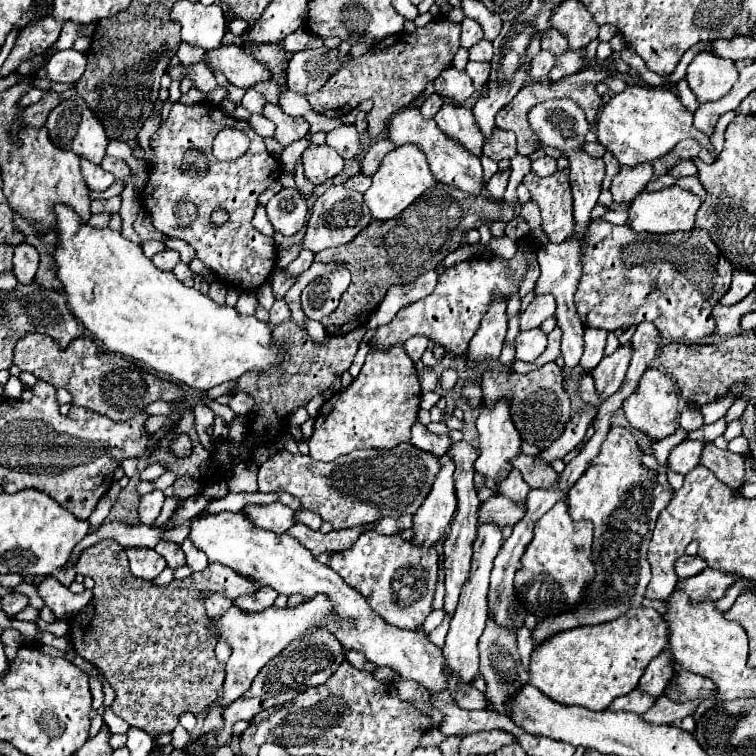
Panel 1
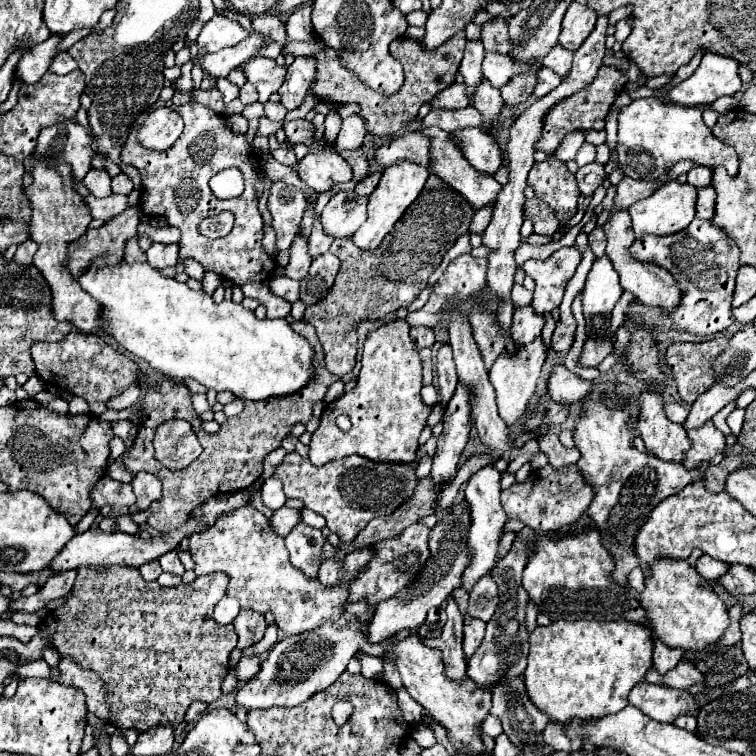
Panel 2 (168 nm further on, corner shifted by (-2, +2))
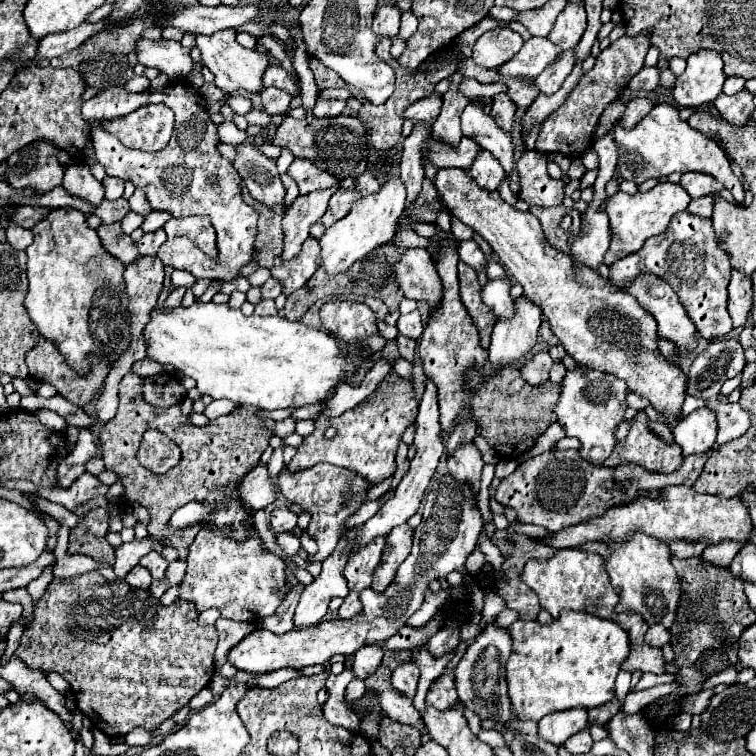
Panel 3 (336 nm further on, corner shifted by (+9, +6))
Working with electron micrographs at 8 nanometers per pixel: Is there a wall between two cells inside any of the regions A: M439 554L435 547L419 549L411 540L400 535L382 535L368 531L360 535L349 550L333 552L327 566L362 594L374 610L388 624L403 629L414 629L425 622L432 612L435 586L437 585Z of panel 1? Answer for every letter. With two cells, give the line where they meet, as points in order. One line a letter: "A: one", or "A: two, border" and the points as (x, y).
A: one

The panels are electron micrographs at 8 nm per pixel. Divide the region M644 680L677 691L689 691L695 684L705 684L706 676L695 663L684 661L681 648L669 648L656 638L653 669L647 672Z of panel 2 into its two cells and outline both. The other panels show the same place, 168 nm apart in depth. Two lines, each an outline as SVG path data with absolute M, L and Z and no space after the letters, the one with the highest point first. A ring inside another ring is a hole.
M655 639L653 670L664 675L670 669L676 668L676 665L680 663L680 659L683 659L681 648L669 648L660 639Z
M680 659L676 668L670 669L666 674L661 675L651 669L644 677L646 682L675 688L677 691L689 691L695 684L705 684L706 676L699 670L695 663L686 662Z

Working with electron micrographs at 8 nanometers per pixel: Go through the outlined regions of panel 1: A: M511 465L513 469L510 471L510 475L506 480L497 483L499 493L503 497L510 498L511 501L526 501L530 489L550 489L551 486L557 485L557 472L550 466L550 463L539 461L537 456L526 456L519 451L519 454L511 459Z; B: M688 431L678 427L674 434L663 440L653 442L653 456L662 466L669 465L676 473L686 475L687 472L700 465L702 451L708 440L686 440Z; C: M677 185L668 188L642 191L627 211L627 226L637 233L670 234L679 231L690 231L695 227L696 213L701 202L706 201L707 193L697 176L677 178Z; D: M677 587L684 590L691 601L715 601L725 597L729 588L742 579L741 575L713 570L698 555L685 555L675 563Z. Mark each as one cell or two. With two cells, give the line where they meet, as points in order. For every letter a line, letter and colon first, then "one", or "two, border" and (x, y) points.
A: two, border (513, 469), (516, 469), (521, 474), (525, 483), (530, 488)
B: two, border (686, 440), (680, 442), (669, 452), (666, 460), (667, 464)
C: two, border (677, 185), (693, 193), (701, 201)
D: two, border (706, 567), (698, 573), (678, 580)

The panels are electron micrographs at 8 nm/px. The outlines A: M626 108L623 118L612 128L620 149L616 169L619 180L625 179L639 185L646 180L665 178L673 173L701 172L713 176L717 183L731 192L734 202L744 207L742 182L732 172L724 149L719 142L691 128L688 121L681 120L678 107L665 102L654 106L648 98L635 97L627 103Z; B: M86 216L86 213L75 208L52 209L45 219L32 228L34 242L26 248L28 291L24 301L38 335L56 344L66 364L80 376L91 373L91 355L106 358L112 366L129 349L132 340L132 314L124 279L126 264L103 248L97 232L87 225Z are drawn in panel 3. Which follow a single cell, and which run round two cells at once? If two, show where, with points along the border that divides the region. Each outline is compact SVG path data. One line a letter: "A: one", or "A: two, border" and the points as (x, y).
A: two, border (654, 107), (631, 128), (627, 129), (617, 124)
B: one

